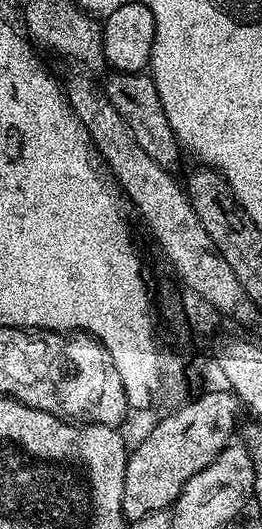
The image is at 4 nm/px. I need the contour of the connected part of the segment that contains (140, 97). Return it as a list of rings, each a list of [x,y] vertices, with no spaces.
[[[117,73],[104,83],[104,95],[110,99],[111,106],[121,116],[131,131],[131,135],[138,142],[138,147],[145,151],[150,159],[165,167],[173,167],[180,161],[182,146],[176,140],[174,131],[166,119],[166,111],[158,99],[158,87],[151,76],[144,73]]]

